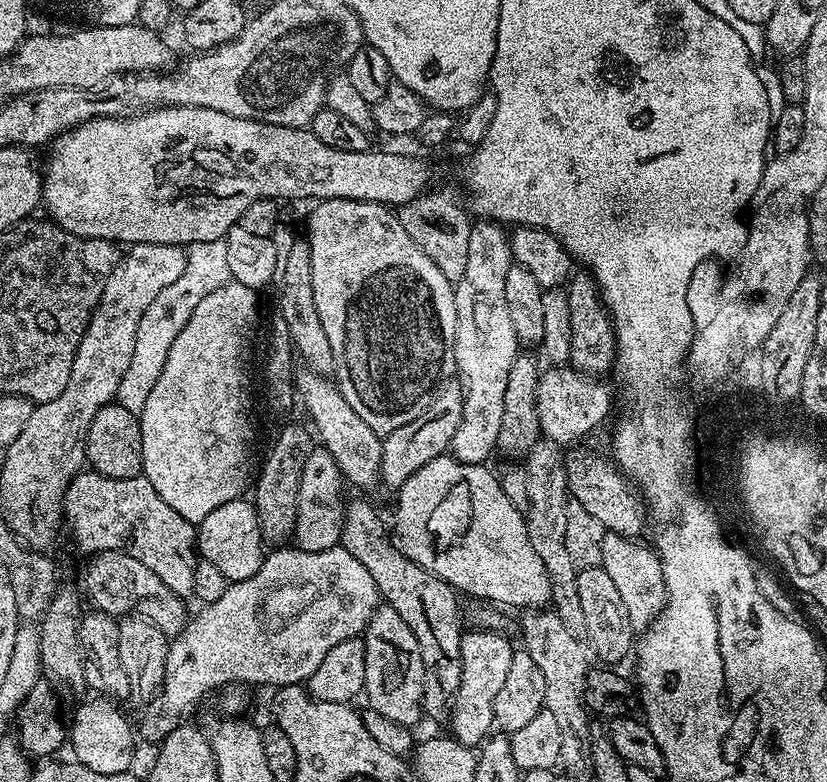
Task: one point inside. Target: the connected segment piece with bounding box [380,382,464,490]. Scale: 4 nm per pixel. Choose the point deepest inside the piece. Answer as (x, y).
(406, 450)

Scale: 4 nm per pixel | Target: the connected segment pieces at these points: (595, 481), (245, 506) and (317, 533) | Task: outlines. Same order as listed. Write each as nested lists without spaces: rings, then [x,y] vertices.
[[[584,446],[573,447],[566,456],[565,469],[568,472],[571,499],[579,508],[586,510],[590,518],[598,518],[598,522],[607,531],[617,532],[619,536],[639,537],[639,532],[644,528],[644,516],[646,520],[646,505],[641,493],[611,459],[602,460],[580,447]]]
[[[241,498],[222,502],[218,510],[210,510],[198,526],[196,547],[206,562],[214,562],[229,582],[245,580],[259,570],[266,555],[266,541],[260,534],[260,523],[255,503],[251,499]]]
[[[322,446],[313,447],[310,458],[306,458],[306,470],[302,470],[294,533],[295,547],[303,552],[321,552],[340,544],[346,503],[344,488],[346,489],[346,481],[338,470],[338,462],[334,462],[334,458]]]

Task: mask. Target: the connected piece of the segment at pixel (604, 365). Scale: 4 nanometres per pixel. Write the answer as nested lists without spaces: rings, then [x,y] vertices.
[[[587,270],[573,271],[566,291],[570,302],[570,364],[582,376],[604,378],[616,362],[616,331],[612,325],[596,279]]]

